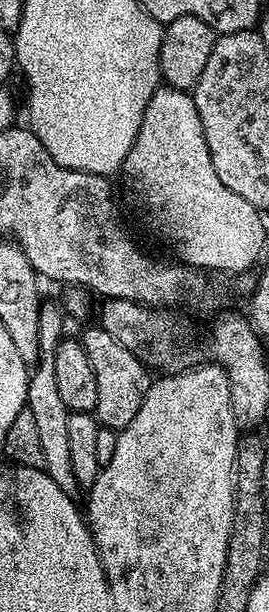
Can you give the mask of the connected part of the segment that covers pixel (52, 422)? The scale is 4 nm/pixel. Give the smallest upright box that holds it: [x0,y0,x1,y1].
[26,304,82,495]

